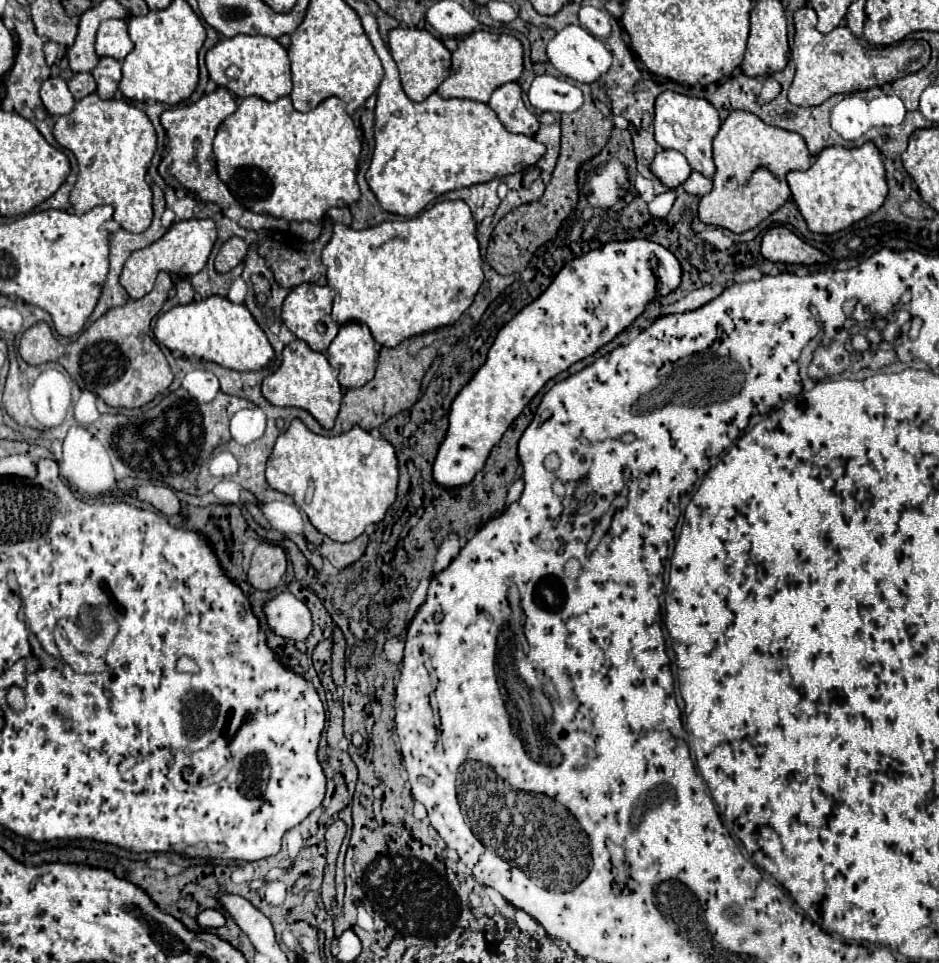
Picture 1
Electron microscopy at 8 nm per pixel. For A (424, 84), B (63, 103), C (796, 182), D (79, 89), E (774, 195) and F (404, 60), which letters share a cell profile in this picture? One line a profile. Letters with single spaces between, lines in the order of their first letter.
A F
B
C
D
E

